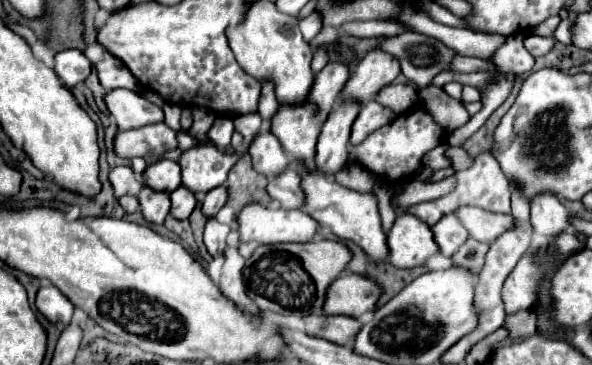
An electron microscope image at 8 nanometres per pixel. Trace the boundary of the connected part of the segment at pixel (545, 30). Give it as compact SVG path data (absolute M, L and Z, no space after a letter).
M552 17L552 19L546 19L544 23L536 25L536 27L534 27L534 31L530 31L530 33L536 33L536 35L542 35L542 37L552 37L554 29L558 27L558 23L560 23L560 17Z

